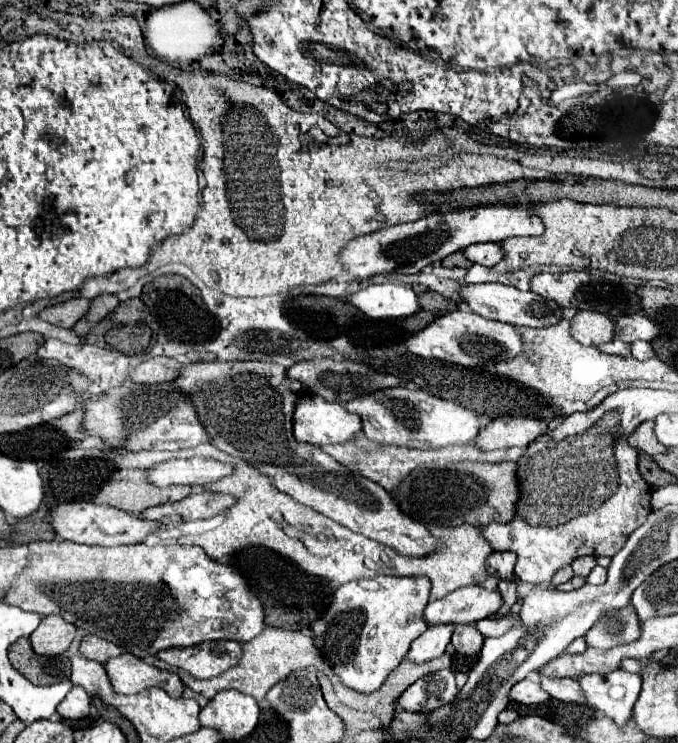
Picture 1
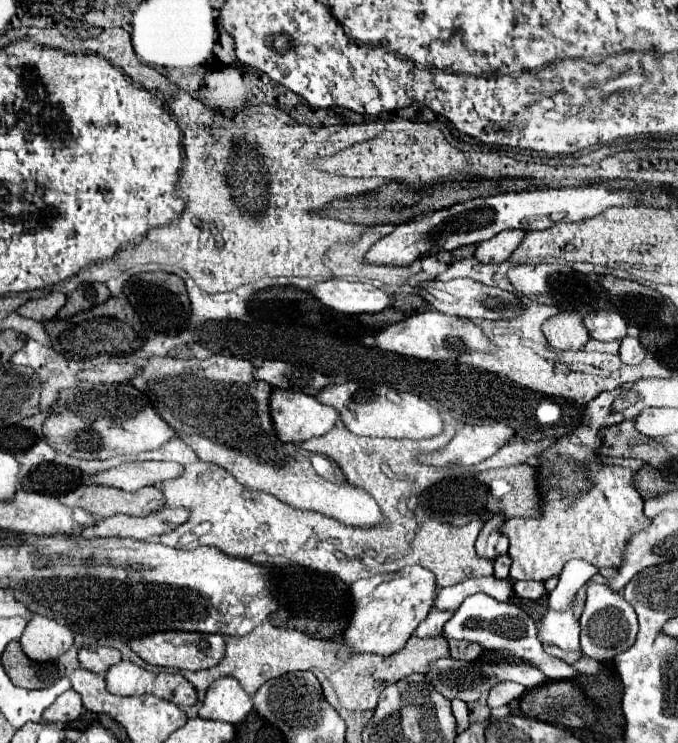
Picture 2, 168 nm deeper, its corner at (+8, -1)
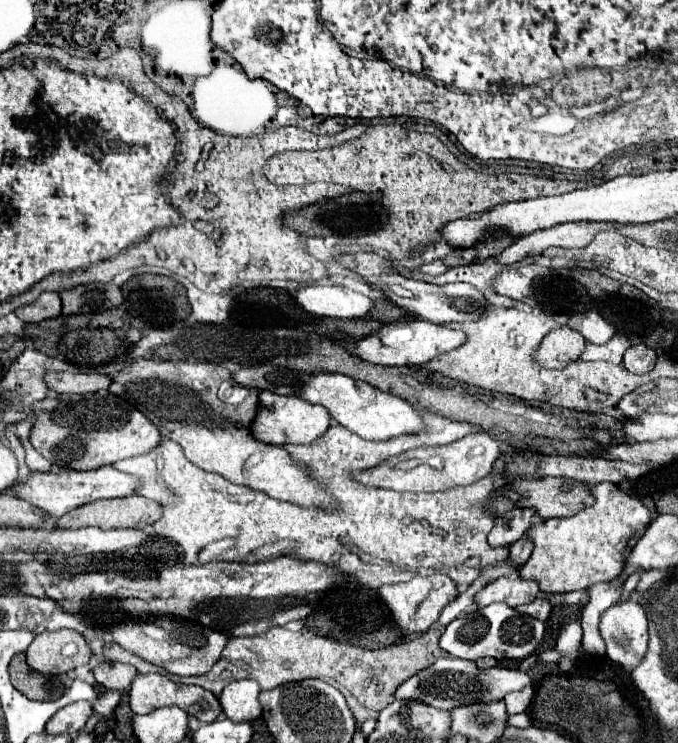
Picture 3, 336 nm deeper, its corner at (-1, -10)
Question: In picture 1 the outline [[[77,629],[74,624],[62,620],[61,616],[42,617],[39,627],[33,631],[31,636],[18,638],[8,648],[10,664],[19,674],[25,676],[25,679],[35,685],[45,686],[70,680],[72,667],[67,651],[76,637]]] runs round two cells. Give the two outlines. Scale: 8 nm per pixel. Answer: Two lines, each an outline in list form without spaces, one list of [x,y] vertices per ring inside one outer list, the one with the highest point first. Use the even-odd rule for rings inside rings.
[[[44,616],[39,627],[29,636],[29,641],[33,651],[43,657],[64,655],[76,637],[77,629],[74,624],[62,620],[61,616]]]
[[[29,637],[18,638],[8,648],[10,664],[32,684],[45,686],[70,680],[71,661],[67,654],[43,657],[31,647]]]

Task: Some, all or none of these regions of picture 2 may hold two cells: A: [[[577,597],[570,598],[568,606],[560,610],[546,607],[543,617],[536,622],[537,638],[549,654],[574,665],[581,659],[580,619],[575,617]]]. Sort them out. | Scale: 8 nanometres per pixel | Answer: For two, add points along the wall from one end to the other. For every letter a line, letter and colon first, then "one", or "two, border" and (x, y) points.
A: two, border (544, 646), (555, 645), (564, 649), (579, 650)

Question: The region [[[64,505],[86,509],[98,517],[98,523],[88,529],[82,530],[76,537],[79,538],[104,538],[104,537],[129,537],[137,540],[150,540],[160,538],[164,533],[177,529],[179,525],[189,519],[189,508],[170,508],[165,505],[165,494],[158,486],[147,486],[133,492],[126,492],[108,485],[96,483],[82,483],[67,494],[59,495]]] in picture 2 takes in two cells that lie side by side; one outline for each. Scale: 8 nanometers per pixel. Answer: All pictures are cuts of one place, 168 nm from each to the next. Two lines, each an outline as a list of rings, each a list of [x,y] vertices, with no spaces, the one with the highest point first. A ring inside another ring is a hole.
[[[82,483],[67,494],[59,495],[64,505],[86,509],[100,518],[118,514],[142,517],[165,508],[165,494],[158,486],[126,492],[108,485]]]
[[[165,506],[160,511],[142,517],[118,514],[114,517],[100,518],[96,525],[82,530],[76,537],[87,539],[129,537],[135,540],[160,538],[164,533],[169,533],[185,523],[189,519],[189,512],[189,508]]]

